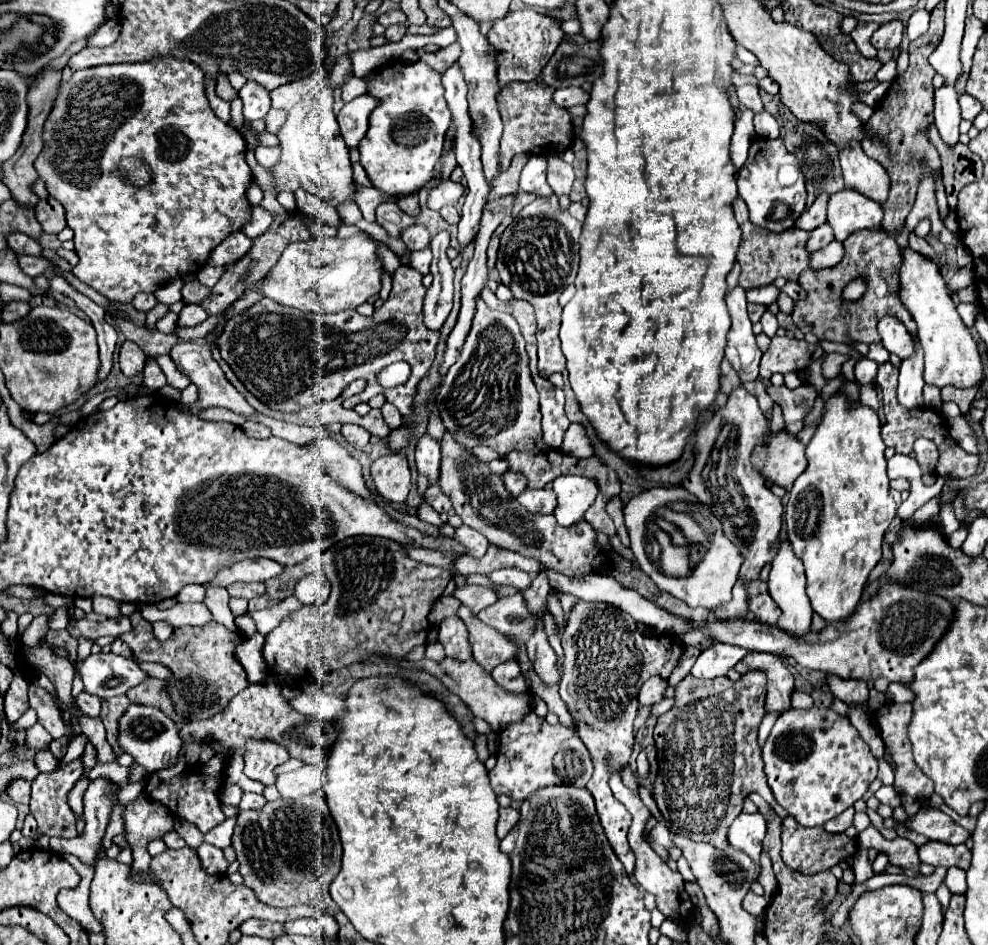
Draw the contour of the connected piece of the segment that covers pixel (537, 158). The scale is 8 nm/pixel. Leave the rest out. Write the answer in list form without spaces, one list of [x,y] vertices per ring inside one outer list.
[[[531,155],[527,165],[521,171],[521,181],[519,181],[521,191],[533,193],[537,197],[549,197],[551,187],[545,181],[545,157],[543,155]]]

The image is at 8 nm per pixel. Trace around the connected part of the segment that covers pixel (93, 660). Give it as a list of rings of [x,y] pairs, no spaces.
[[[113,653],[89,655],[81,663],[79,671],[85,683],[85,691],[97,697],[125,695],[129,689],[147,679],[147,673],[133,659]]]

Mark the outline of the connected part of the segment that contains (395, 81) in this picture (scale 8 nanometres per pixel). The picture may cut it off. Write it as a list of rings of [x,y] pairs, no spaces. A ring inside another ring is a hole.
[[[399,59],[369,71],[369,95],[375,95],[381,105],[369,117],[369,131],[359,143],[359,163],[369,175],[375,189],[387,195],[413,195],[423,189],[443,153],[445,133],[451,125],[451,113],[443,99],[441,75],[423,61],[403,63]]]

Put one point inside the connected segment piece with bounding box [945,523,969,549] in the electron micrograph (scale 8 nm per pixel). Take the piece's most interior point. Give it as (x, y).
(955, 539)

